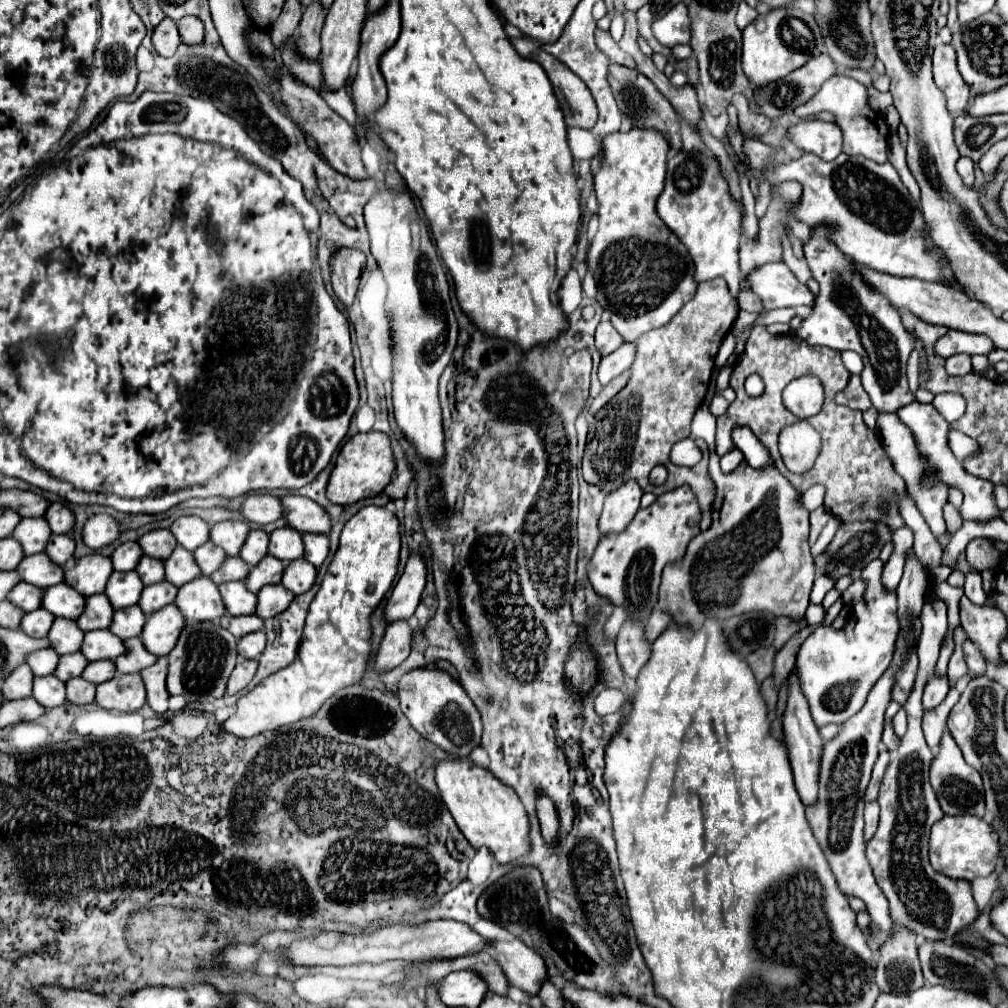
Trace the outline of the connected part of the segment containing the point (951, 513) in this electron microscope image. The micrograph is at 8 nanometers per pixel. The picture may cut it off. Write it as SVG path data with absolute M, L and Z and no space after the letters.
M947 504L945 508L943 508L943 512L945 512L945 522L947 522L947 526L949 526L949 532L951 534L955 534L955 530L959 530L959 526L961 526L961 516L959 516L959 512L957 512L957 508L953 506L953 504Z

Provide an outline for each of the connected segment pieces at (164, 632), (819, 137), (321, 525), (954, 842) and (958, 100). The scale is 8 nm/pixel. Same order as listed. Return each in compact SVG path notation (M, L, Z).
M175 604L151 614L141 634L145 648L155 656L167 656L175 648L185 622L187 620Z
M805 120L791 126L787 136L797 148L817 154L823 160L835 160L841 154L841 132L835 122Z
M283 496L285 506L285 518L291 528L299 532L319 532L329 534L331 530L331 518L329 514L319 508L317 502L305 498L305 496Z
M943 816L931 828L929 838L929 860L931 866L949 876L949 878L963 878L975 880L977 876L989 876L995 868L999 854L999 842L995 840L995 832L991 832L991 824L977 816Z
M939 44L933 54L933 76L937 78L939 90L947 96L947 108L953 116L959 116L971 98L969 86L957 70L957 56L951 44Z

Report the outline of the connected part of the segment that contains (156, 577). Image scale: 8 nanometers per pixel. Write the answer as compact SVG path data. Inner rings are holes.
M143 556L143 560L139 562L139 568L137 568L141 580L145 586L151 586L151 584L157 584L157 582L163 582L165 580L165 566L161 560L155 560L151 556Z

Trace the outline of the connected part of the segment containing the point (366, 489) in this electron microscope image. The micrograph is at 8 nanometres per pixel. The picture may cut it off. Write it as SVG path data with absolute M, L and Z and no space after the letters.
M375 430L365 434L355 434L345 442L345 446L337 456L327 486L327 498L333 504L353 504L363 498L373 498L385 490L385 486L391 482L393 472L395 472L395 458L393 458L389 436Z

